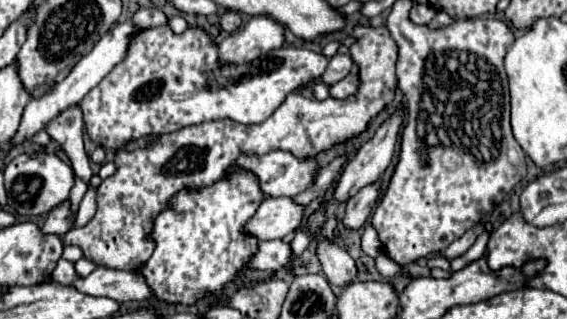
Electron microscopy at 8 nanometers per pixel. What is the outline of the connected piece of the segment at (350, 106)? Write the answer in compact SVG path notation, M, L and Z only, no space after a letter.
M357 23L351 37L355 43L349 45L349 55L353 63L359 65L359 89L355 95L347 99L329 97L325 101L315 101L305 99L301 93L289 93L283 105L259 125L241 125L231 119L205 121L161 135L149 149L115 153L117 173L99 185L95 217L85 227L67 231L67 235L63 235L63 245L81 247L85 259L95 265L135 271L139 265L145 265L155 251L151 229L155 217L171 205L171 197L183 189L195 191L213 185L223 177L241 151L261 155L273 149L283 149L299 159L315 159L331 147L347 143L367 131L371 119L395 99L395 63L399 47L387 27L365 27Z

